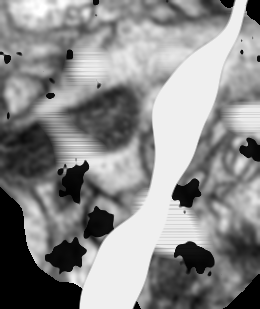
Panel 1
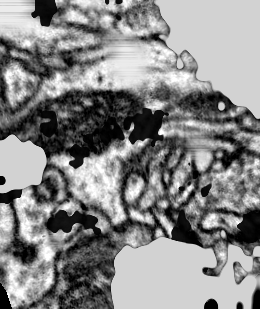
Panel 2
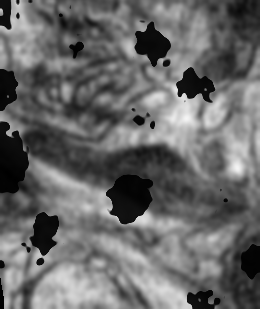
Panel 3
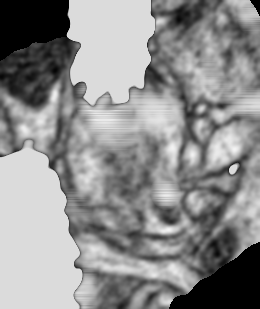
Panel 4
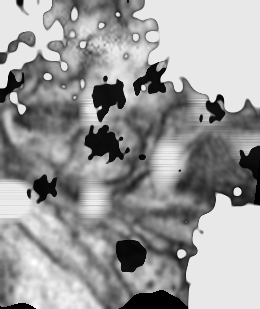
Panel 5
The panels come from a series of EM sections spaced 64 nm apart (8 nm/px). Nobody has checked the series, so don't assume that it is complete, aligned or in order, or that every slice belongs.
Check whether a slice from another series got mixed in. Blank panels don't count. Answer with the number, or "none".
none

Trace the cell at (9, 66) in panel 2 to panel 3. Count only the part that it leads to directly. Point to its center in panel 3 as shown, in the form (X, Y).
(211, 244)

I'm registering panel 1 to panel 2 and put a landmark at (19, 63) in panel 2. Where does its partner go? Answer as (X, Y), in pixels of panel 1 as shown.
(21, 80)

